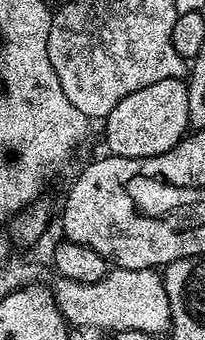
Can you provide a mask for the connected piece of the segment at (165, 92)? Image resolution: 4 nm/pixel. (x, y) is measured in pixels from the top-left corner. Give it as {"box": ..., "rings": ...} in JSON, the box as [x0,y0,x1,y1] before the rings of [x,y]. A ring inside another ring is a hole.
{"box":[103,78,189,158],"rings":[[[168,78],[155,84],[147,84],[147,88],[139,88],[139,92],[131,92],[131,96],[123,96],[111,108],[111,112],[103,119],[105,126],[105,146],[115,158],[150,158],[159,156],[171,148],[175,148],[182,138],[186,137],[189,125],[189,88],[182,79]]]}

